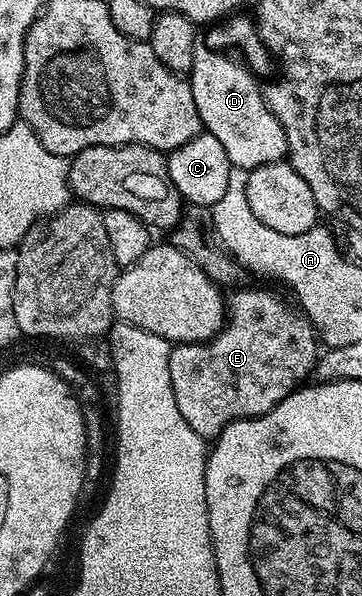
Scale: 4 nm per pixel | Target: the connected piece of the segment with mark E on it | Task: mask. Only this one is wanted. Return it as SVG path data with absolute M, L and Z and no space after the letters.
M256 286L250 287L249 290L240 289L236 288L231 291L230 297L226 302L224 329L215 338L211 338L208 342L181 342L173 345L172 351L170 352L170 384L174 388L174 404L178 404L178 412L182 412L182 420L186 420L186 424L190 424L190 428L194 428L194 432L198 432L198 436L202 436L205 440L219 438L222 431L231 422L237 422L243 418L257 418L266 412L270 412L279 402L286 400L286 396L294 393L301 383L305 381L303 378L307 374L311 375L316 369L318 335L312 329L312 323L304 317L303 313L291 301L289 301L290 303L283 302L272 290L259 290Z

